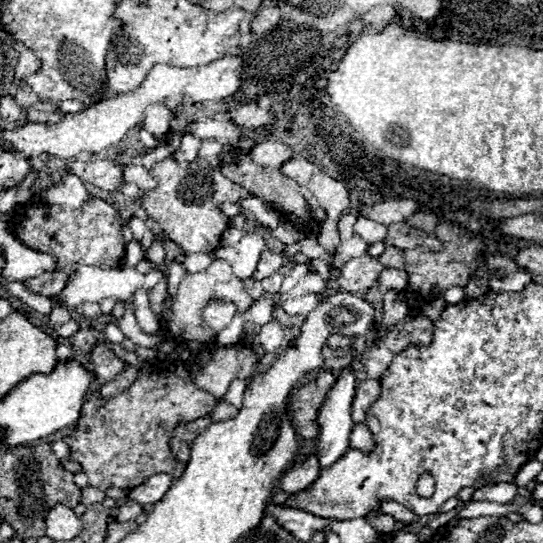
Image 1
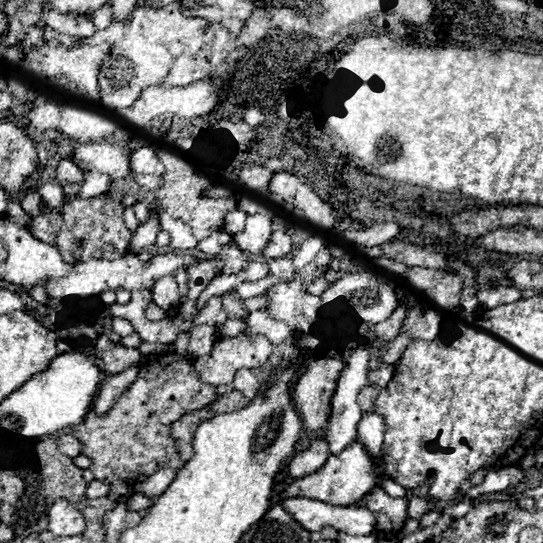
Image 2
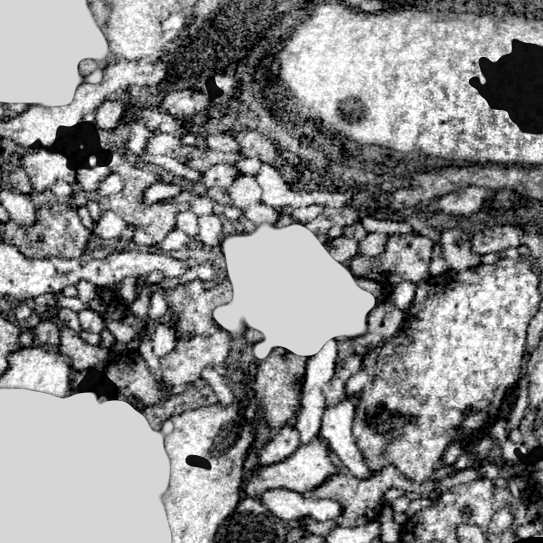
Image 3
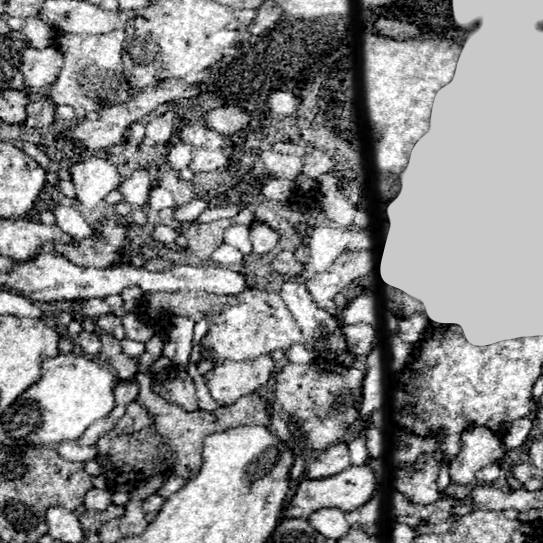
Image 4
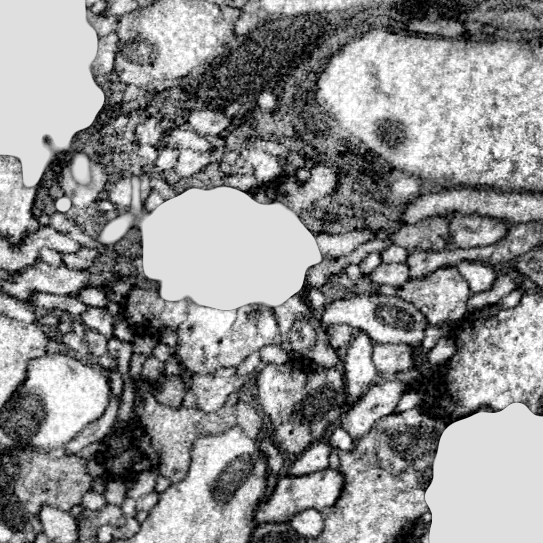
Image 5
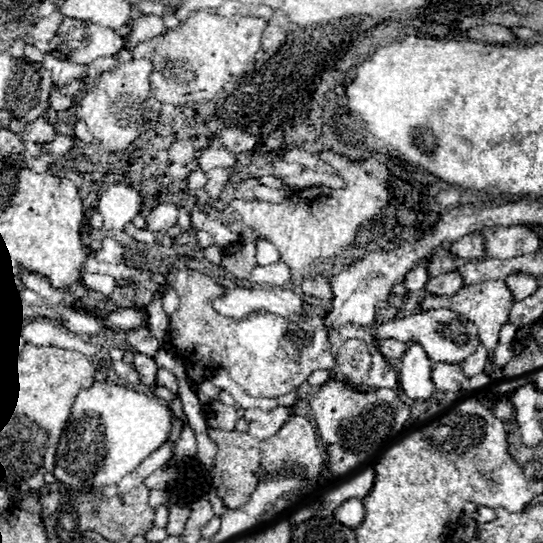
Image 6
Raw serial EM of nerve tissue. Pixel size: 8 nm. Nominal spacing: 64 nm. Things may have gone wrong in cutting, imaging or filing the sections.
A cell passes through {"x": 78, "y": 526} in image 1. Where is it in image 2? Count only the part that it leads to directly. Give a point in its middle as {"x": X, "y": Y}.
{"x": 65, "y": 519}

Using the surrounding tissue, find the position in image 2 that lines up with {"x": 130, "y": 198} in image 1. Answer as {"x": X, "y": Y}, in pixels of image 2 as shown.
{"x": 137, "y": 184}

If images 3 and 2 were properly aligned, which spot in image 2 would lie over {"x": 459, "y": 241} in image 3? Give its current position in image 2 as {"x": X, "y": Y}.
{"x": 489, "y": 281}

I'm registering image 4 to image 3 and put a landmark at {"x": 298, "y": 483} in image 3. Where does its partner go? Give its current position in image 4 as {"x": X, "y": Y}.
{"x": 346, "y": 503}

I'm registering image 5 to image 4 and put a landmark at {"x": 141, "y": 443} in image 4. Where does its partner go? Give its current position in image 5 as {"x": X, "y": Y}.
{"x": 132, "y": 443}

